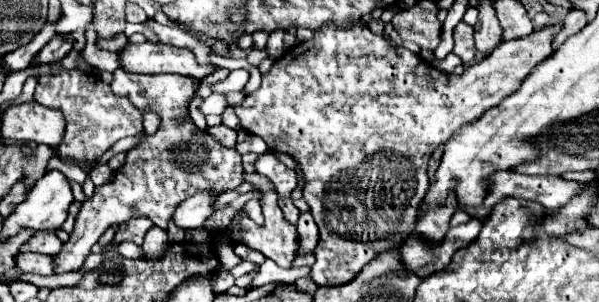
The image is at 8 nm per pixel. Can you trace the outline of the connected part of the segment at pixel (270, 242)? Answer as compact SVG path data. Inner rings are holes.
M253 172L244 173L243 177L244 181L254 183L254 187L262 193L260 203L262 203L262 211L264 211L266 223L264 223L264 225L256 225L256 223L252 223L242 211L238 211L236 217L232 219L232 225L230 225L232 231L236 231L236 239L240 239L240 243L244 243L244 245L248 245L248 247L264 253L266 259L272 259L272 261L278 263L280 267L290 269L290 267L292 267L292 261L298 257L298 231L296 231L296 227L290 225L290 223L284 219L284 215L282 215L282 211L280 211L280 207L278 207L278 203L276 203L276 201L278 201L278 195L272 191L272 187L268 187L268 183L264 183L264 177L262 177L262 175Z

